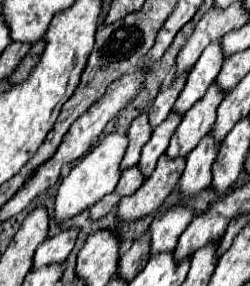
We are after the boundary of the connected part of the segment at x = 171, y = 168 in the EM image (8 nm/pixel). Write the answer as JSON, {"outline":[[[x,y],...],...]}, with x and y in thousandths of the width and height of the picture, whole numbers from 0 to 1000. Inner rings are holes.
{"outline":[[[648,545],[608,615],[584,622],[576,643],[520,692],[488,692],[464,741],[472,776],[544,776],[624,741],[656,713],[656,692],[704,657],[712,622],[728,608],[728,580],[736,580],[736,552],[680,559]]]}

